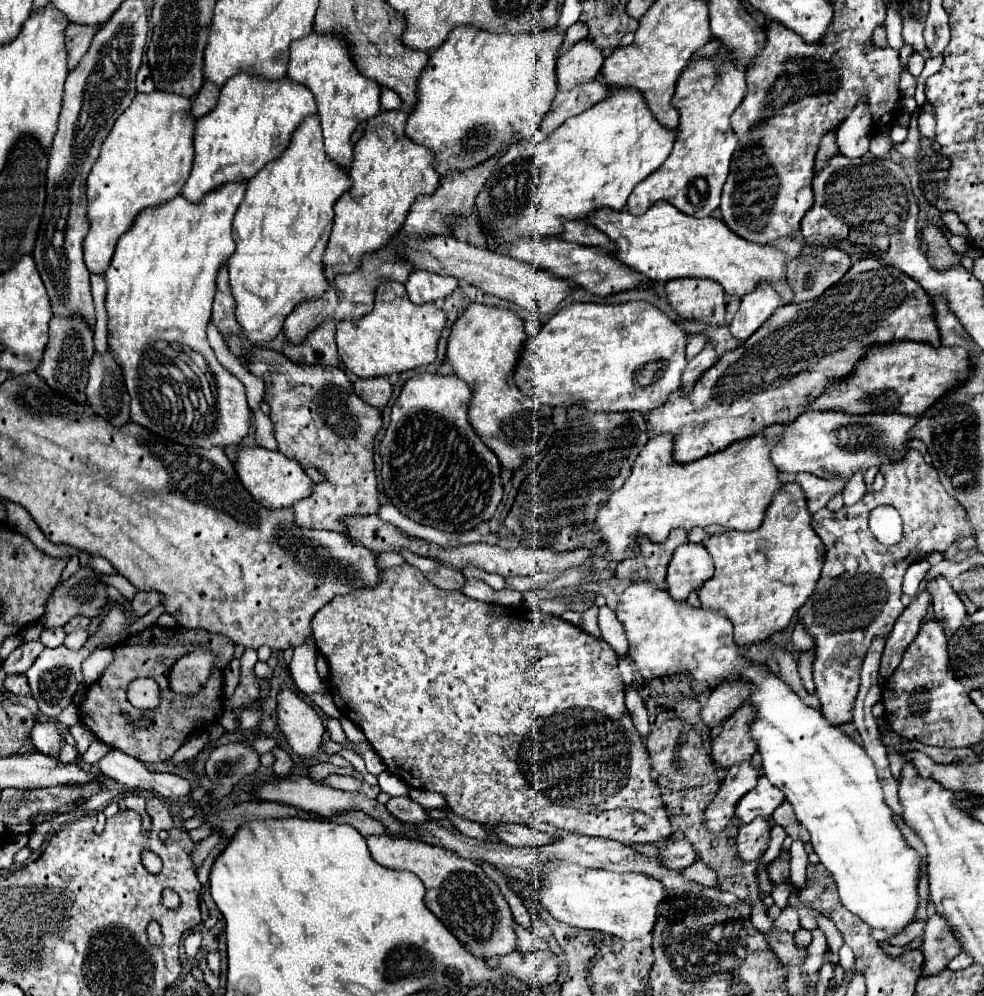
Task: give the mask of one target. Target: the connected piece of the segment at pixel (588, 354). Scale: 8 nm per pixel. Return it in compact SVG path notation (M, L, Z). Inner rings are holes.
M572 303L558 311L540 333L526 343L526 349L516 365L514 383L528 397L550 407L580 405L594 413L650 413L666 403L668 395L680 389L680 377L686 367L686 333L670 321L660 309L644 303L624 305L598 305L598 303Z

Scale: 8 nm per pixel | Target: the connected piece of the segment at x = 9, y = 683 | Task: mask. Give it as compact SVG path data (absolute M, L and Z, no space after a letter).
M24 675L18 677L6 677L4 681L6 691L14 693L14 695L22 695L22 697L30 697L30 687L28 687L28 679Z

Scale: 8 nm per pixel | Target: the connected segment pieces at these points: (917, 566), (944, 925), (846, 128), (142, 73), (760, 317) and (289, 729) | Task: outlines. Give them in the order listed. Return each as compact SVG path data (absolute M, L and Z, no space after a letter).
M920 559L920 561L910 565L910 569L904 575L904 593L906 595L910 595L910 597L916 595L916 591L918 591L918 587L920 587L928 569L930 569L930 563L926 559Z
M938 913L932 915L926 921L924 929L924 973L932 975L942 971L948 965L948 961L960 951L962 949L958 945L958 939L954 937L954 929L950 927L950 923L944 917L938 917Z
M860 101L854 107L854 113L850 113L850 117L836 131L836 143L840 155L850 159L862 157L868 151L870 135L872 135L870 113L866 109L866 101Z
M142 65L140 71L138 71L138 77L136 77L136 89L138 89L138 93L152 93L152 91L154 91L154 83L152 83L148 65Z
M760 283L750 295L744 295L740 309L730 323L734 339L746 341L776 311L776 307L780 307L780 297L768 283Z
M282 689L278 695L278 725L296 755L316 757L320 753L324 735L322 719L290 689Z

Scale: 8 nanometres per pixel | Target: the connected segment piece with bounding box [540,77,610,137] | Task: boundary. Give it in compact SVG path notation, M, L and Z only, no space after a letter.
M596 77L594 81L590 83L584 83L584 85L578 85L576 89L572 91L566 91L566 93L558 93L552 101L552 107L550 111L546 113L544 121L542 121L542 135L550 135L554 129L558 129L566 119L590 109L592 105L596 105L598 101L602 101L604 97L610 95L610 89L602 83L600 77Z

